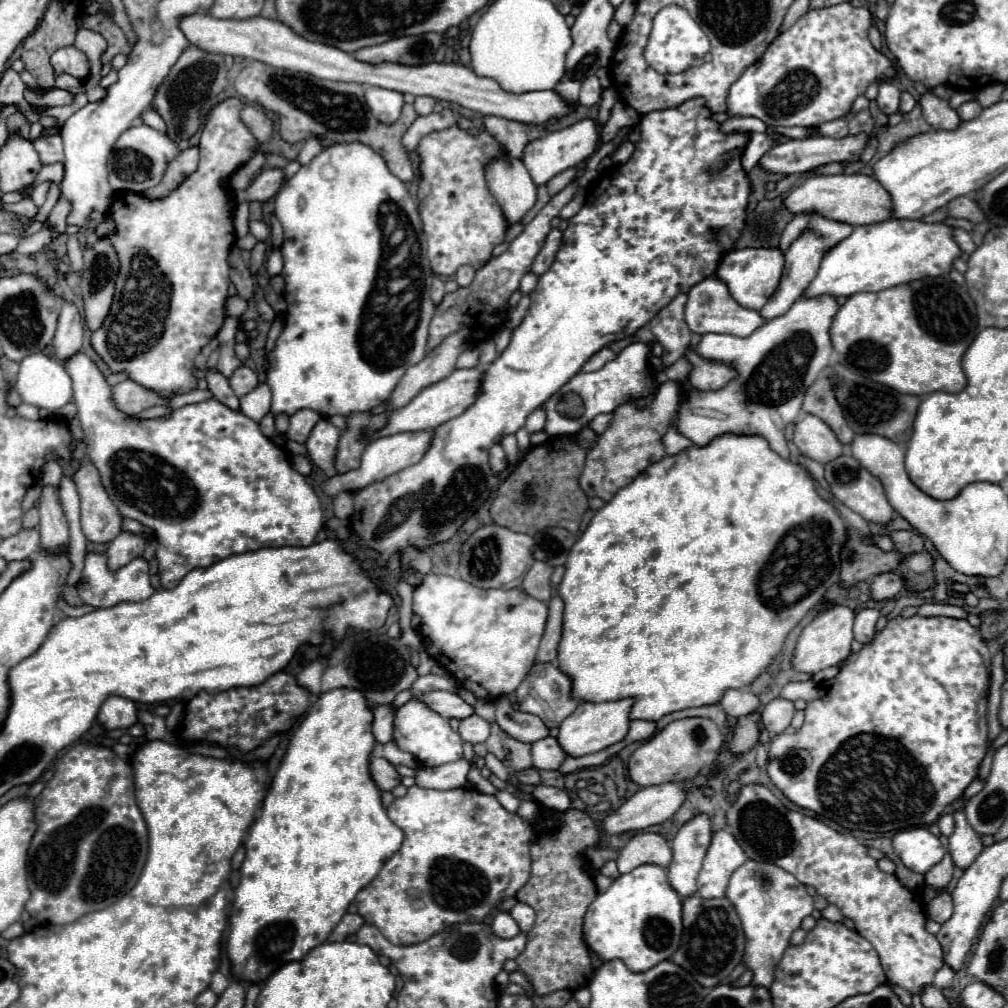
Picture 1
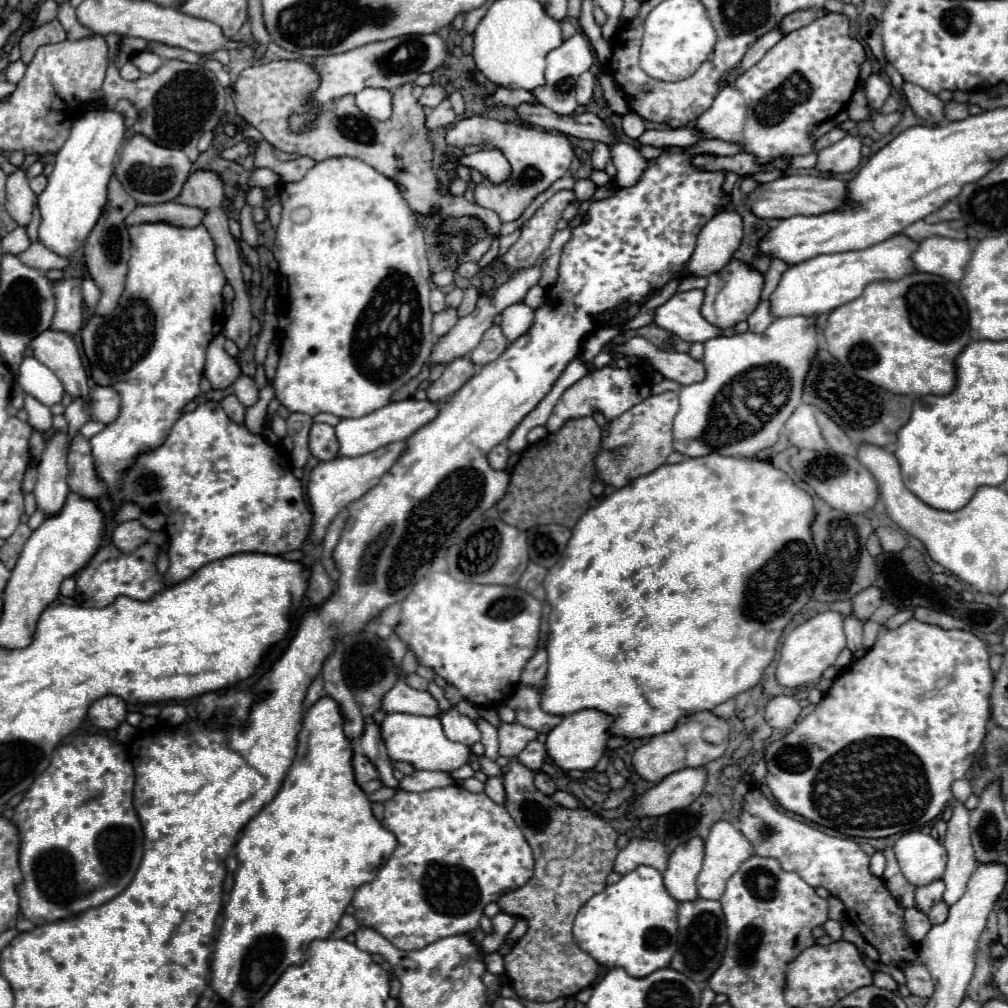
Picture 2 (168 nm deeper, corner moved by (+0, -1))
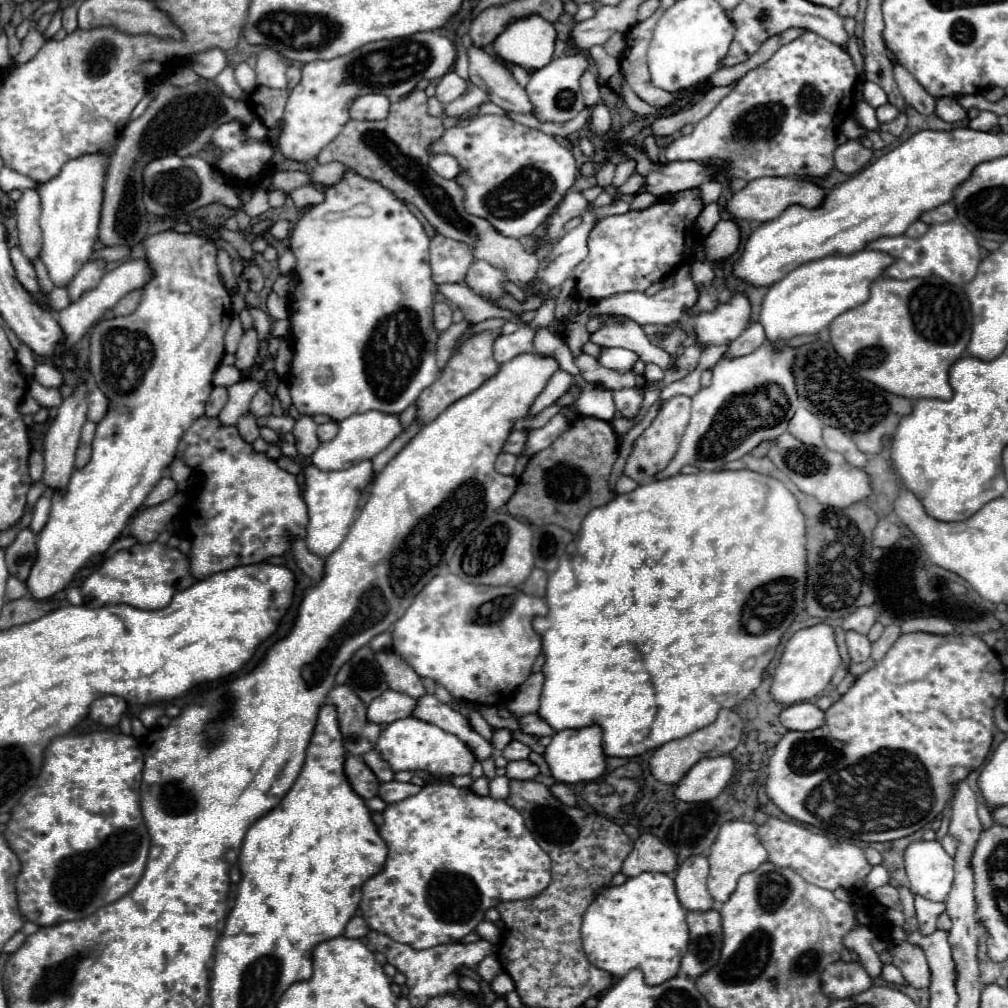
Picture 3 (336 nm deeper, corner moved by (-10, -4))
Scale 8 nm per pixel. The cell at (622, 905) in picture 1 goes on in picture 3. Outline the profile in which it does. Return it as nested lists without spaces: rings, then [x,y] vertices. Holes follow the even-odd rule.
[[[643,872],[635,878],[627,878],[621,886],[603,890],[587,908],[581,926],[583,950],[591,964],[617,978],[639,968],[645,982],[657,986],[679,972],[681,958],[689,944],[685,918],[687,910],[677,900],[673,878],[669,878],[669,874]]]

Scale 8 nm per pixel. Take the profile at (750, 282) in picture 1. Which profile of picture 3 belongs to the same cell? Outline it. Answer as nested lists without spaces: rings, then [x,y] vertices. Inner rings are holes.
[[[735,292],[729,302],[717,304],[713,312],[701,312],[695,316],[695,332],[701,348],[711,344],[733,342],[749,324],[751,302],[743,292]]]

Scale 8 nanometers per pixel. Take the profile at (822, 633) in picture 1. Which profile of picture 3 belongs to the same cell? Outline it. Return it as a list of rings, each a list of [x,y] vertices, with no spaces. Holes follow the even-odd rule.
[[[815,624],[811,628],[803,628],[799,632],[795,632],[783,648],[781,662],[773,676],[771,696],[785,706],[803,702],[803,700],[811,700],[813,696],[821,694],[829,686],[831,676],[839,664],[841,664],[841,656],[839,656],[839,648],[835,642],[833,626]]]

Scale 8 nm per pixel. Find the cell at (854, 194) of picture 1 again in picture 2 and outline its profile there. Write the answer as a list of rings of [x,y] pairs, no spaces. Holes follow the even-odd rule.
[[[783,175],[771,183],[761,183],[747,197],[747,205],[751,213],[761,219],[781,219],[793,217],[793,213],[813,215],[813,213],[829,213],[829,209],[837,209],[841,205],[841,193],[845,193],[845,183],[833,176]]]

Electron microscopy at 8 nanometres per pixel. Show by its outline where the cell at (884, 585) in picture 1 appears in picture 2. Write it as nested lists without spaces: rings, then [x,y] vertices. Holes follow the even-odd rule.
[[[869,587],[861,593],[857,593],[857,597],[851,599],[851,603],[853,603],[851,617],[859,619],[859,621],[867,621],[873,615],[873,611],[881,605],[881,601],[883,601],[881,589],[877,589],[877,587]]]

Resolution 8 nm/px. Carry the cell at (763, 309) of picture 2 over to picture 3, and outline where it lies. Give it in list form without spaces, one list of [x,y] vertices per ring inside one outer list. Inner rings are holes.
[[[751,324],[747,326],[747,330],[731,342],[729,346],[729,352],[725,356],[743,356],[743,354],[749,354],[753,350],[757,350],[767,338],[763,336],[763,326],[761,324]]]

